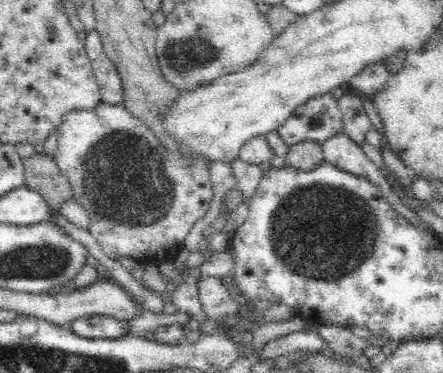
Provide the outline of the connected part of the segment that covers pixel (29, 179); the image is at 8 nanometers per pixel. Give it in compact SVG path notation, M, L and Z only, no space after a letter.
M45 152L35 153L29 158L24 158L24 185L42 196L51 214L59 213L65 202L74 200L69 179L61 173L53 155Z

